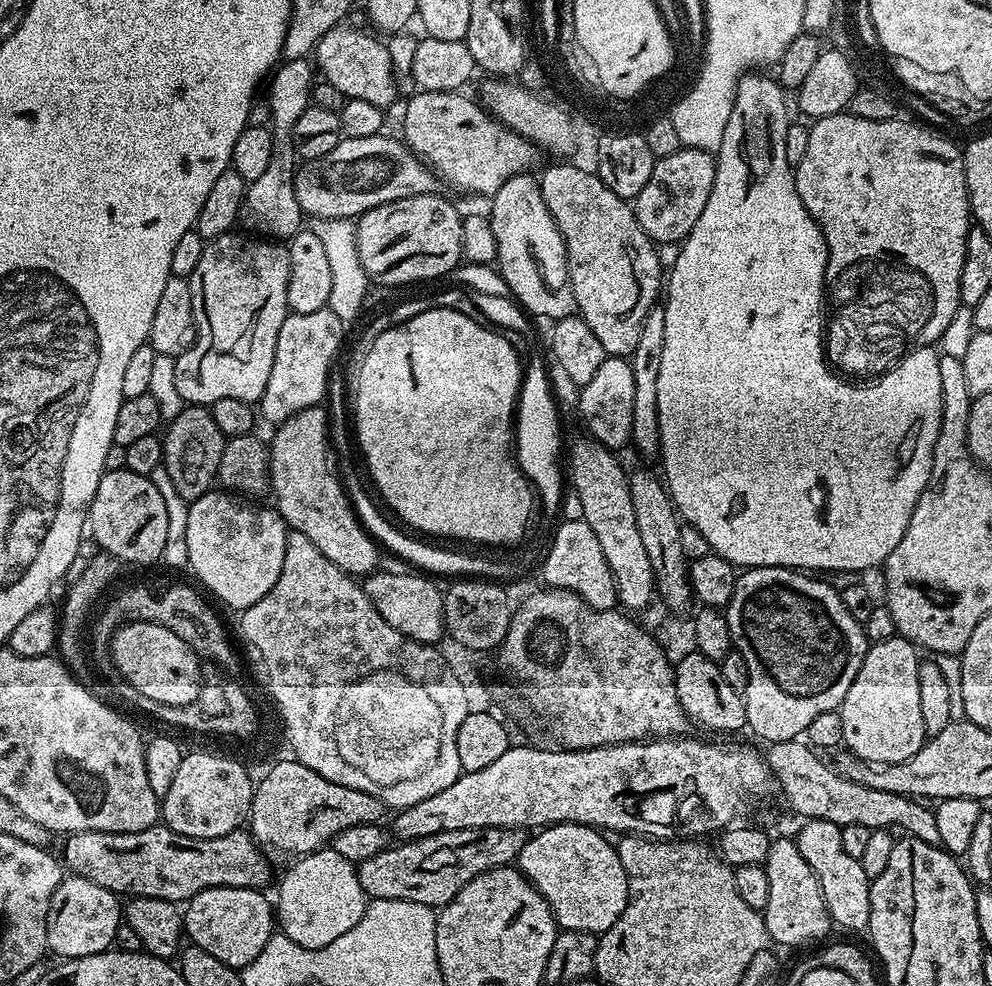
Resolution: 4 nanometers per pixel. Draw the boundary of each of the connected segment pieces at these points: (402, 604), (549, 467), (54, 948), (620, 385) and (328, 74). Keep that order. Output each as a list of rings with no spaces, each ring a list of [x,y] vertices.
[[[377,570],[363,577],[363,590],[370,598],[374,610],[378,610],[378,614],[382,614],[382,618],[386,618],[386,622],[390,622],[394,630],[398,630],[406,638],[416,640],[420,644],[439,645],[439,640],[445,639],[446,636],[441,585],[436,585],[439,583],[427,575],[417,574],[412,570],[404,571],[408,572]]]
[[[540,360],[527,361],[526,371],[518,393],[518,411],[514,417],[514,455],[521,470],[538,493],[538,504],[552,516],[561,511],[560,492],[560,420],[556,417],[556,404],[552,401],[552,388]]]
[[[75,874],[65,875],[54,890],[46,922],[47,951],[57,952],[64,960],[77,960],[109,951],[115,945],[116,932],[122,923],[122,904],[117,893]]]
[[[605,355],[594,378],[583,384],[579,392],[580,416],[588,427],[587,435],[613,450],[620,450],[624,443],[627,445],[632,438],[634,422],[634,370],[631,363],[623,356]]]
[[[337,26],[332,28],[317,44],[314,53],[314,61],[320,67],[323,83],[335,86],[342,90],[345,98],[350,100],[361,100],[362,102],[371,102],[374,106],[385,110],[391,109],[390,106],[395,100],[398,100],[396,90],[395,76],[392,73],[392,64],[388,45],[383,39],[375,40],[372,36],[367,36],[364,32],[359,32],[356,28],[344,28],[348,26]]]

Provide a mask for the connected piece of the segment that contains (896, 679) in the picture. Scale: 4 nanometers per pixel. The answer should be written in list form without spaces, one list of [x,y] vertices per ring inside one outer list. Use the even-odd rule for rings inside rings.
[[[897,634],[886,638],[886,642],[872,644],[864,655],[862,666],[854,682],[850,682],[850,690],[846,690],[846,698],[838,709],[842,718],[843,747],[859,760],[871,764],[906,762],[906,758],[918,754],[918,750],[924,745],[926,733],[922,726],[922,709],[918,703],[918,666],[921,657],[916,656],[916,652],[918,653],[917,645]]]

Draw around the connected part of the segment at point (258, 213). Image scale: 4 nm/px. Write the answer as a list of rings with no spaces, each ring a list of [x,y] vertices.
[[[284,62],[275,69],[271,77],[272,85],[266,92],[266,99],[270,102],[272,115],[272,153],[270,166],[262,173],[262,178],[254,178],[244,194],[244,205],[240,207],[240,220],[247,231],[253,235],[285,241],[292,238],[294,233],[301,231],[302,213],[298,206],[298,198],[294,194],[298,156],[293,149],[292,133],[295,123],[302,117],[310,105],[310,97],[314,87],[314,79],[308,73],[307,63]]]

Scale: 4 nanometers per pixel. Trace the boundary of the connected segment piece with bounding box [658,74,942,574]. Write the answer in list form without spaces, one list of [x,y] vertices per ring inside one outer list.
[[[745,74],[741,76],[739,85],[736,89],[736,101],[730,114],[730,122],[726,126],[726,134],[722,134],[722,146],[718,149],[716,156],[716,177],[714,186],[710,190],[710,198],[706,198],[706,210],[702,210],[702,218],[694,222],[694,230],[679,245],[680,253],[676,256],[676,261],[672,264],[672,273],[666,276],[666,296],[668,292],[668,301],[662,304],[666,314],[666,343],[662,349],[662,366],[658,370],[658,430],[660,431],[660,451],[658,460],[664,463],[664,472],[662,479],[667,487],[669,496],[672,497],[672,503],[684,524],[693,524],[706,538],[709,549],[715,555],[726,558],[731,564],[736,565],[737,569],[747,570],[750,568],[794,568],[797,570],[815,570],[823,574],[830,570],[850,570],[867,573],[867,568],[879,569],[890,554],[894,554],[894,546],[902,542],[902,534],[906,534],[906,526],[910,526],[910,514],[914,514],[914,506],[918,506],[918,498],[922,490],[926,490],[926,482],[930,478],[932,469],[932,459],[934,458],[934,442],[938,438],[938,430],[942,422],[942,377],[938,371],[938,362],[940,356],[935,347],[917,348],[914,352],[909,352],[907,357],[898,364],[893,364],[887,372],[883,373],[875,382],[868,382],[865,388],[855,388],[855,383],[845,382],[830,367],[826,359],[826,285],[824,275],[828,265],[828,243],[824,241],[824,235],[820,227],[810,218],[806,206],[802,206],[802,198],[798,198],[796,189],[796,177],[794,175],[794,166],[786,158],[786,134],[790,117],[788,117],[788,100],[785,89],[781,87],[775,79],[768,76],[756,76],[760,74]]]

